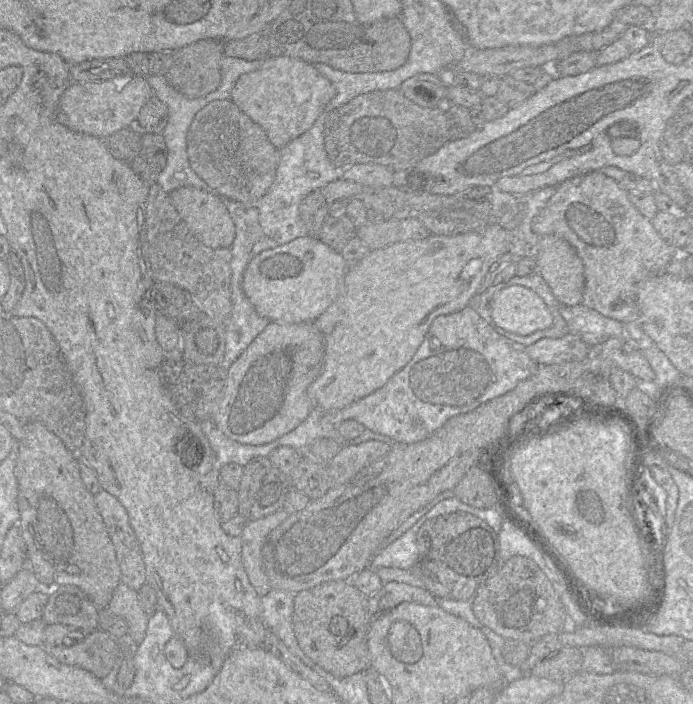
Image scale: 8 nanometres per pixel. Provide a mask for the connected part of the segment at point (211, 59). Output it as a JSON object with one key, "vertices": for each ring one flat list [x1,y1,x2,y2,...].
{"vertices":[[204,39,187,45,174,53,174,61,165,75,170,85,189,98,203,97,218,89,221,84,221,59,224,54,224,41]]}

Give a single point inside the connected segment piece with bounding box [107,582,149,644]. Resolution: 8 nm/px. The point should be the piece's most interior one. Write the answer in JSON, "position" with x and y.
{"position":[124,603]}

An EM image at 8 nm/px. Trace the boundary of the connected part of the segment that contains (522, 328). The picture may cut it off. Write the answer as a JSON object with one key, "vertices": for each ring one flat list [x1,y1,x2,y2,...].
{"vertices":[[511,286,493,296,491,321,497,328,527,336,551,327,553,316,534,291,523,286]]}

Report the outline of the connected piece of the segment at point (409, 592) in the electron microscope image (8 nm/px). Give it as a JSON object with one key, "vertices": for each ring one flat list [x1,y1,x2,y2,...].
{"vertices":[[388,582,367,599,369,623,404,602,437,606,436,598,426,589,399,582]]}

